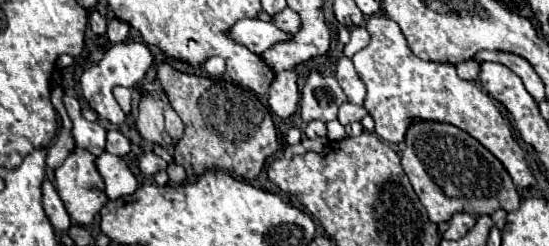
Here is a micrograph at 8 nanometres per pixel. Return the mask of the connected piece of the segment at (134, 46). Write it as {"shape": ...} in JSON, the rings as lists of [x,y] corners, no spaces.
{"shape":[[[123,41],[123,43],[111,45],[109,51],[105,53],[105,57],[99,63],[93,63],[89,69],[85,69],[83,75],[81,75],[81,91],[83,91],[85,101],[89,103],[89,107],[101,119],[105,119],[113,125],[121,125],[127,115],[123,113],[123,109],[115,101],[113,87],[115,85],[133,87],[147,75],[151,65],[153,65],[153,53],[151,53],[147,43],[143,43],[143,41],[141,43],[139,41]]]}

